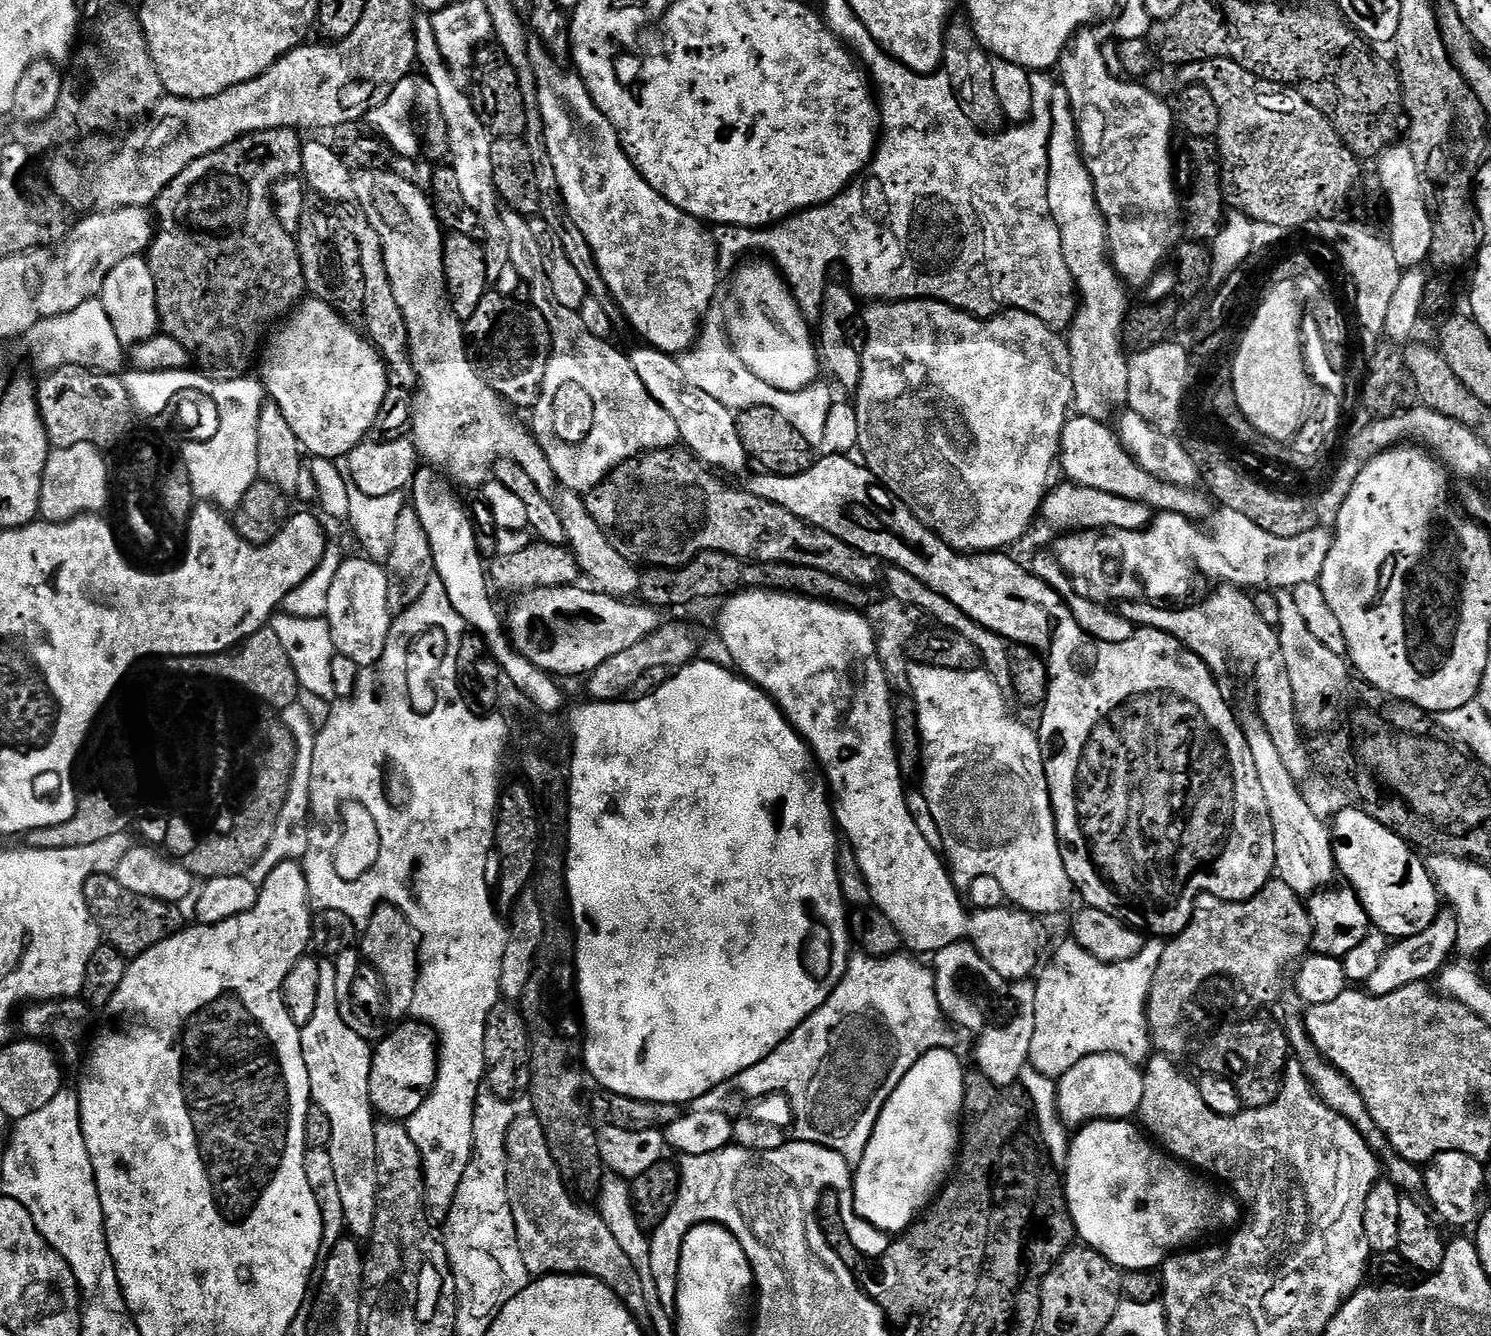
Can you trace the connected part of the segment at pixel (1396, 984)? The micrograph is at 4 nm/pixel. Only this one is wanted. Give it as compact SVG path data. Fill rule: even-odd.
M1441 914L1436 917L1436 921L1430 927L1422 930L1416 936L1397 939L1385 952L1378 970L1374 970L1374 974L1370 974L1370 978L1366 981L1367 991L1371 995L1381 996L1390 994L1402 986L1431 981L1453 959L1452 952L1457 951L1457 938L1458 926L1455 915Z

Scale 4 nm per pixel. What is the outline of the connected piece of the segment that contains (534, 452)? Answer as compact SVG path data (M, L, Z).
M392 170L356 172L352 185L356 204L364 211L363 219L370 226L374 226L382 242L386 274L390 274L390 286L394 286L394 298L398 298L398 310L402 310L402 318L406 322L408 350L412 354L412 366L416 370L419 388L414 396L410 436L416 445L419 459L425 465L444 473L453 485L461 489L479 489L489 483L494 465L501 458L513 460L518 462L518 466L522 466L522 470L526 470L526 474L530 474L534 486L542 490L547 500L555 501L558 496L558 481L550 466L550 458L544 453L540 441L525 425L523 428L511 416L513 413L509 405L480 377L476 365L472 363L466 343L465 325L452 313L452 305L448 302L448 287L444 281L445 233L436 221L436 211L433 210L425 189L423 192L418 185L411 184L404 176L395 176Z

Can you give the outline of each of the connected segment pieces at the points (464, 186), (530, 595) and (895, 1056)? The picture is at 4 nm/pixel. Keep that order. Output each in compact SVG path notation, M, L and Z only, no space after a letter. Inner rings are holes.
M426 14L417 15L413 24L415 30L415 48L417 65L421 68L438 94L441 119L446 122L446 142L448 151L452 154L450 166L457 175L458 187L466 206L477 215L482 226L484 253L486 254L486 276L490 284L494 284L501 272L510 264L510 242L507 241L507 229L504 212L496 187L493 185L493 163L490 150L493 149L494 137L488 127L482 122L471 95L462 90L459 79L451 72L445 62L438 43L431 17Z
M580 587L534 589L523 593L512 608L512 624L510 620L512 643L527 660L534 662L534 666L556 678L580 675L583 677L592 673L595 668L602 666L602 662L606 662L606 658L614 658L614 654L630 650L630 646L642 642L642 638L646 638L651 632L657 632L662 623L661 613L643 602L629 602L624 598L606 596L591 587L588 587L589 589Z
M867 954L853 955L848 962L848 970L842 982L830 994L830 998L818 1010L814 1010L814 1014L810 1014L810 1018L806 1018L794 1031L790 1033L788 1038L779 1044L762 1062L758 1062L750 1070L739 1072L730 1082L731 1087L736 1087L744 1096L752 1096L751 1098L761 1098L776 1093L784 1093L789 1102L792 1104L794 1121L791 1124L790 1132L793 1137L802 1142L810 1142L818 1146L826 1146L830 1150L834 1150L838 1154L842 1154L842 1158L846 1158L846 1162L850 1165L857 1165L862 1162L862 1154L866 1154L866 1146L870 1142L870 1134L874 1134L874 1126L878 1122L878 1118L882 1114L882 1110L886 1106L886 1102L890 1098L890 1094L894 1094L894 1090L898 1090L898 1082L902 1082L902 1078L906 1078L906 1074L920 1059L930 1050L935 1048L951 1049L952 1043L955 1042L956 1036L953 1025L948 1017L944 1015L943 1006L939 1002L939 994L937 992L937 973L933 971L927 964L919 964L911 955L897 954L895 956L869 956Z

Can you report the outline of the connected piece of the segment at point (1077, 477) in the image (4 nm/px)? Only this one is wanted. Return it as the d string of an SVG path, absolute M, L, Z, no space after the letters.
M1073 415L1062 430L1060 439L1059 467L1069 481L1081 484L1090 490L1106 490L1106 494L1118 494L1118 498L1130 498L1142 502L1157 513L1173 512L1188 516L1195 522L1203 521L1208 512L1210 500L1203 491L1179 488L1176 484L1166 484L1154 474L1142 470L1137 460L1125 450L1120 437L1104 425L1103 419L1095 416Z

